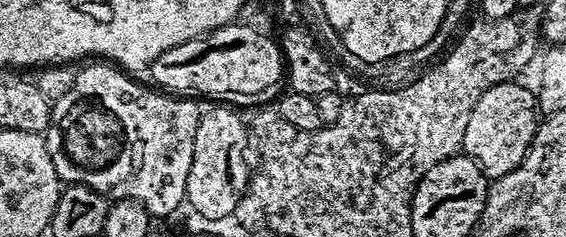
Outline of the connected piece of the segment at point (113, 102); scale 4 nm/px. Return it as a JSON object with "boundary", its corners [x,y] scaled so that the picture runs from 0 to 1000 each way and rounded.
{"boundary":[[[163,262],[157,270],[163,270],[157,287],[147,291],[143,283],[136,300],[131,363],[124,363],[124,380],[117,380],[117,397],[110,397],[110,414],[102,414],[92,439],[92,515],[85,532],[81,586],[88,633],[88,667],[95,684],[95,717],[102,734],[102,751],[115,781],[143,776],[145,785],[159,785],[163,802],[189,827],[193,848],[198,852],[242,844],[260,886],[261,907],[270,920],[297,911],[302,895],[314,890],[318,861],[322,878],[329,844],[329,751],[336,751],[336,684],[343,684],[343,565],[350,549],[350,515],[357,468],[355,443],[346,443],[345,430],[348,435],[348,426],[339,414],[313,414],[309,401],[292,397],[283,380],[267,388],[265,376],[239,354],[226,325],[231,316],[221,312],[210,283],[200,278],[196,266]]]}

